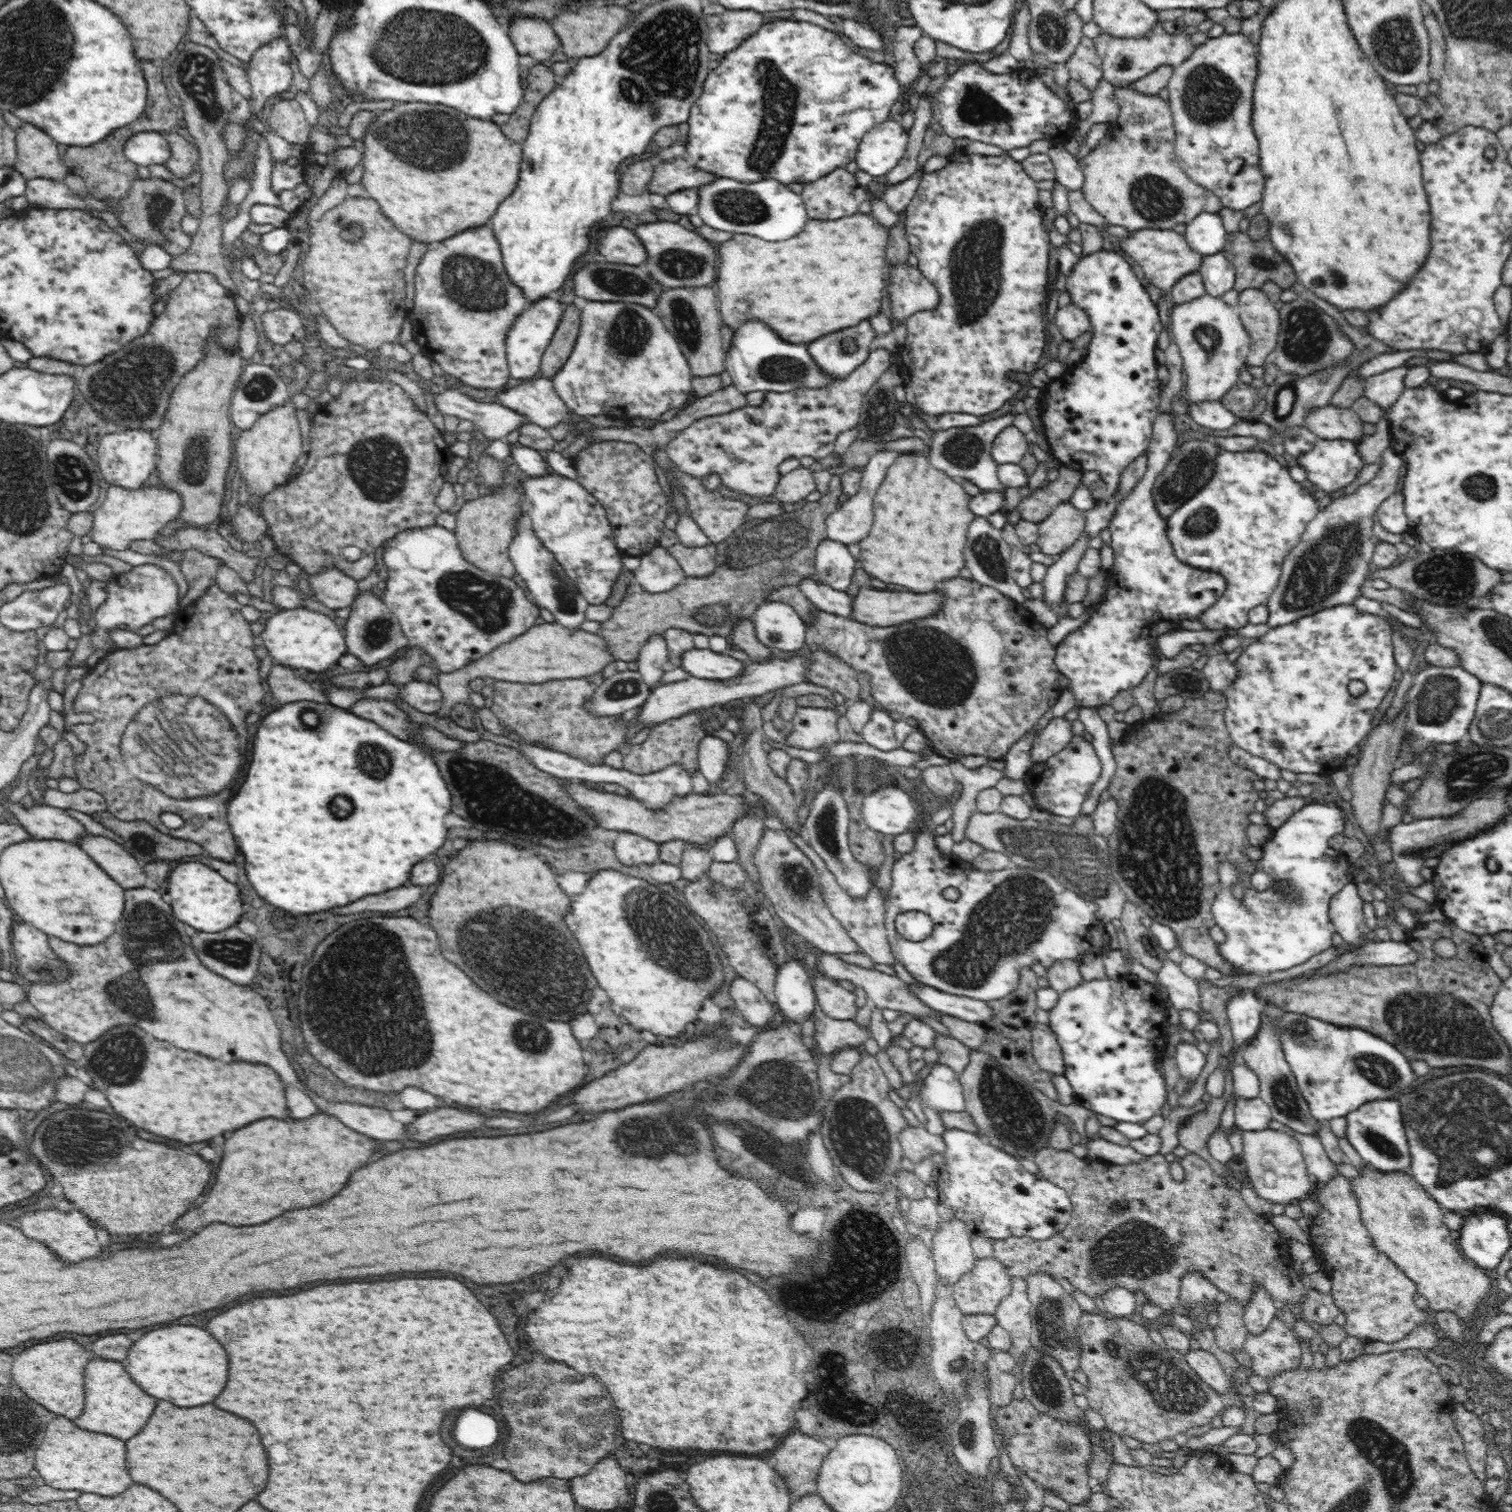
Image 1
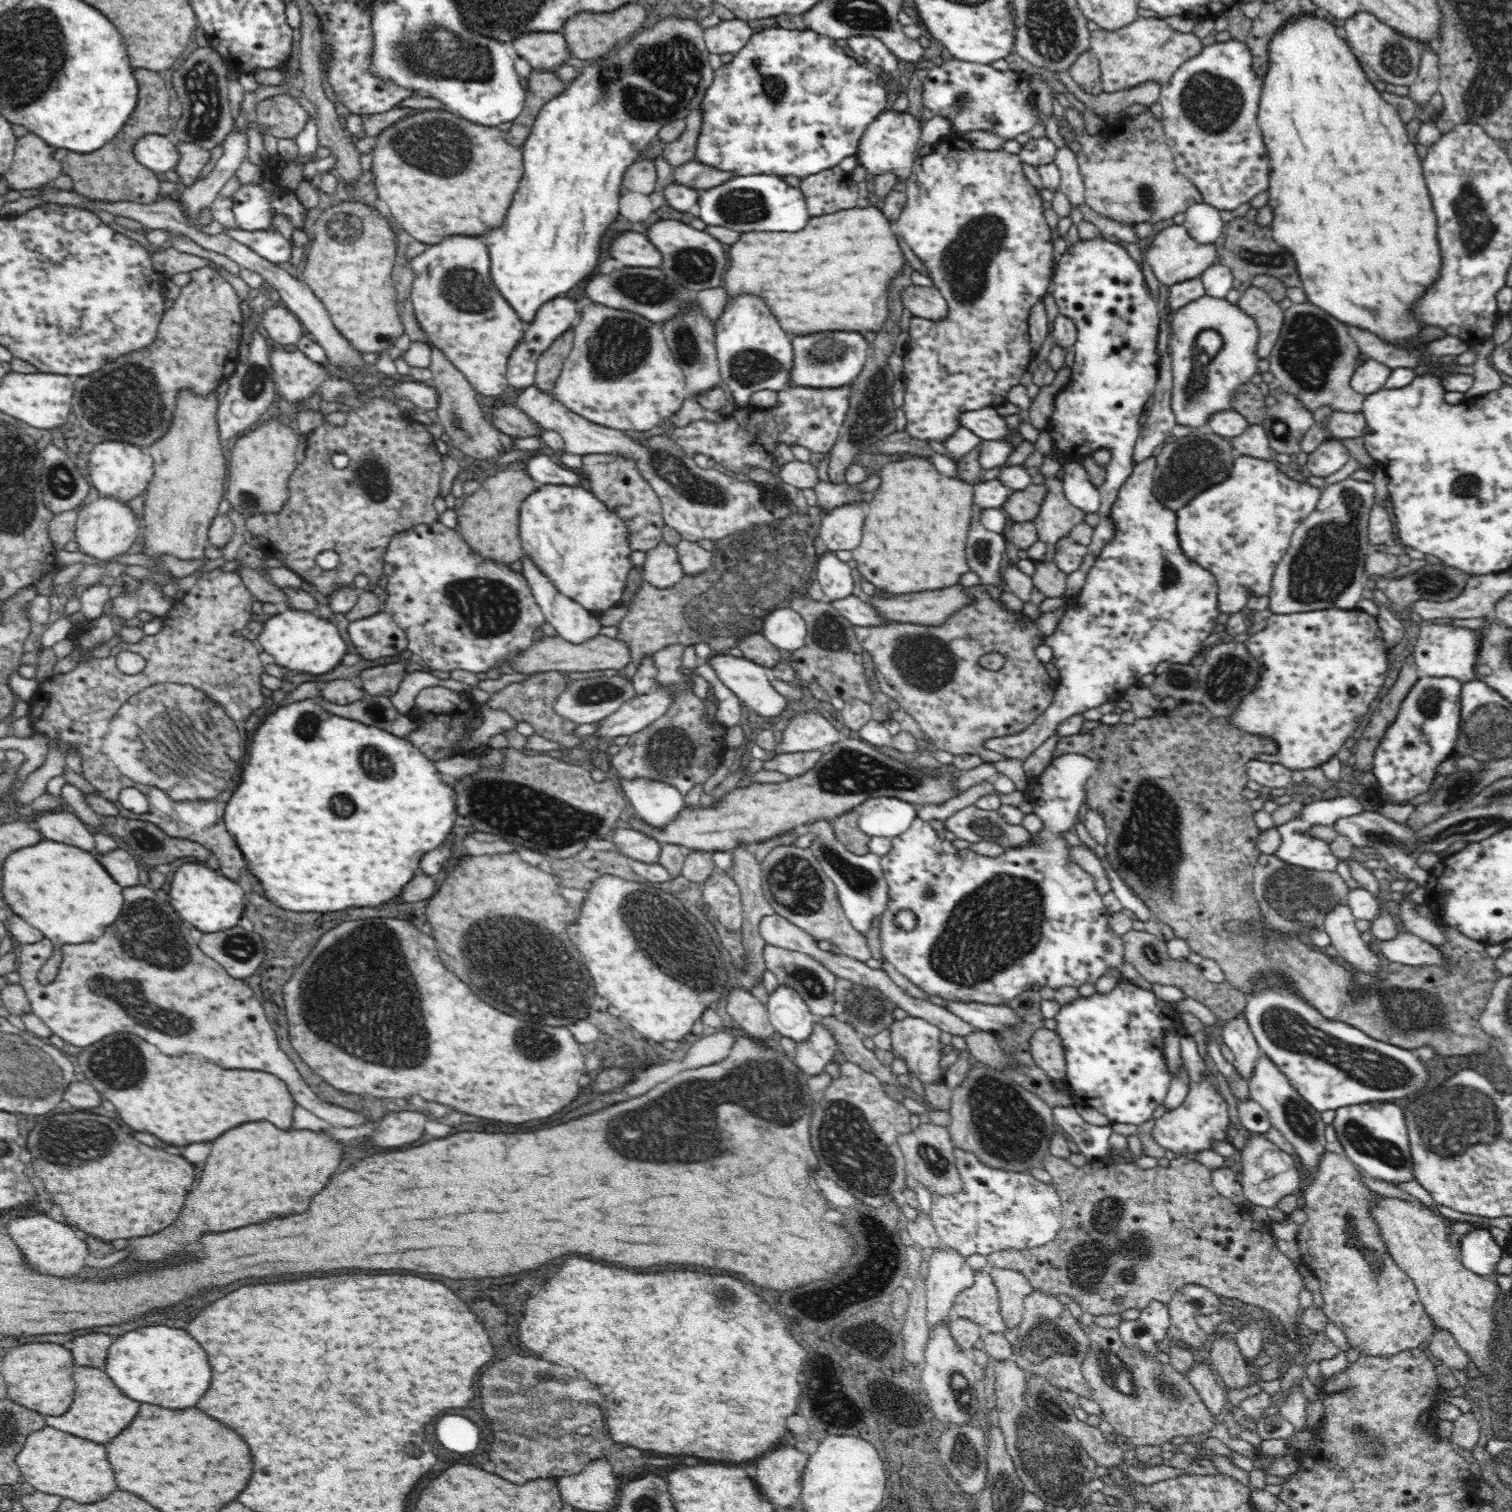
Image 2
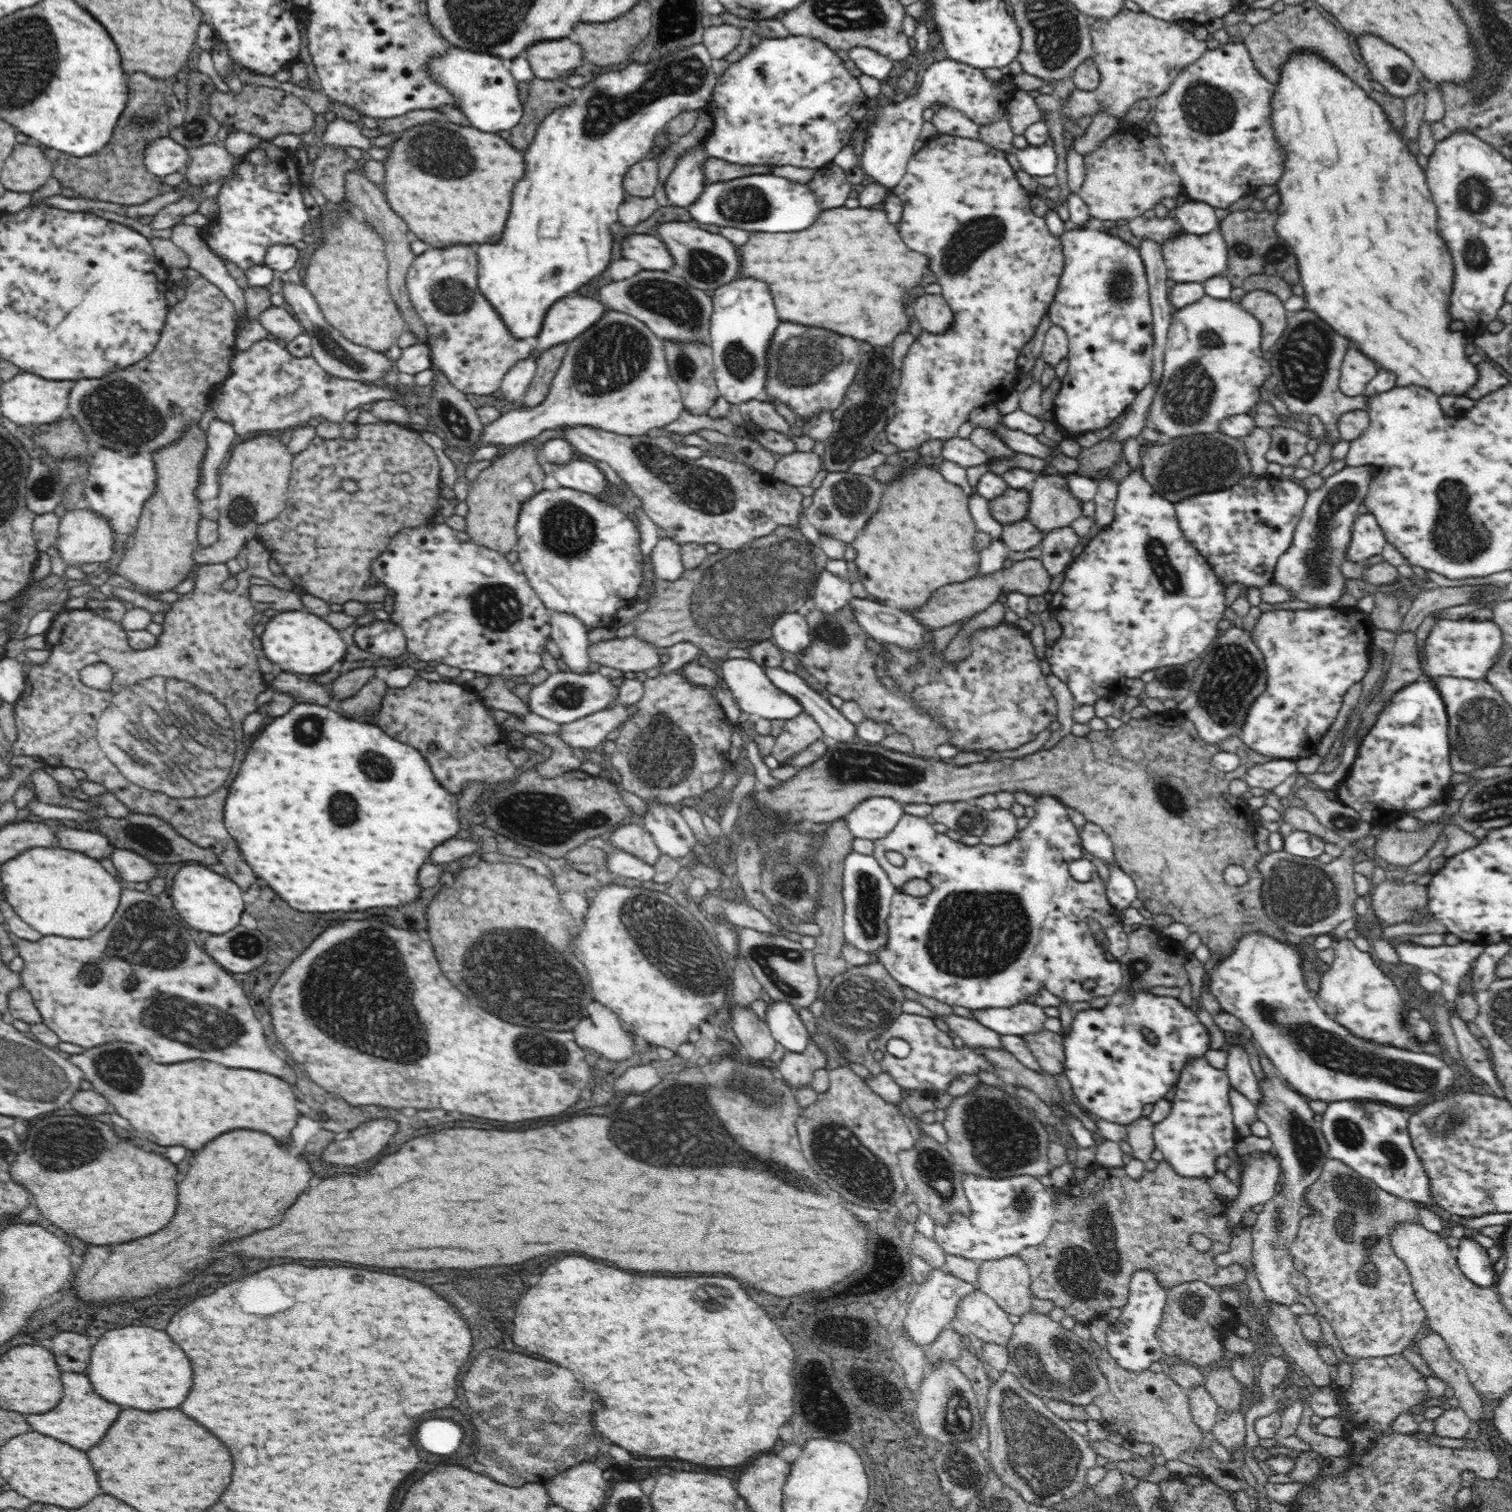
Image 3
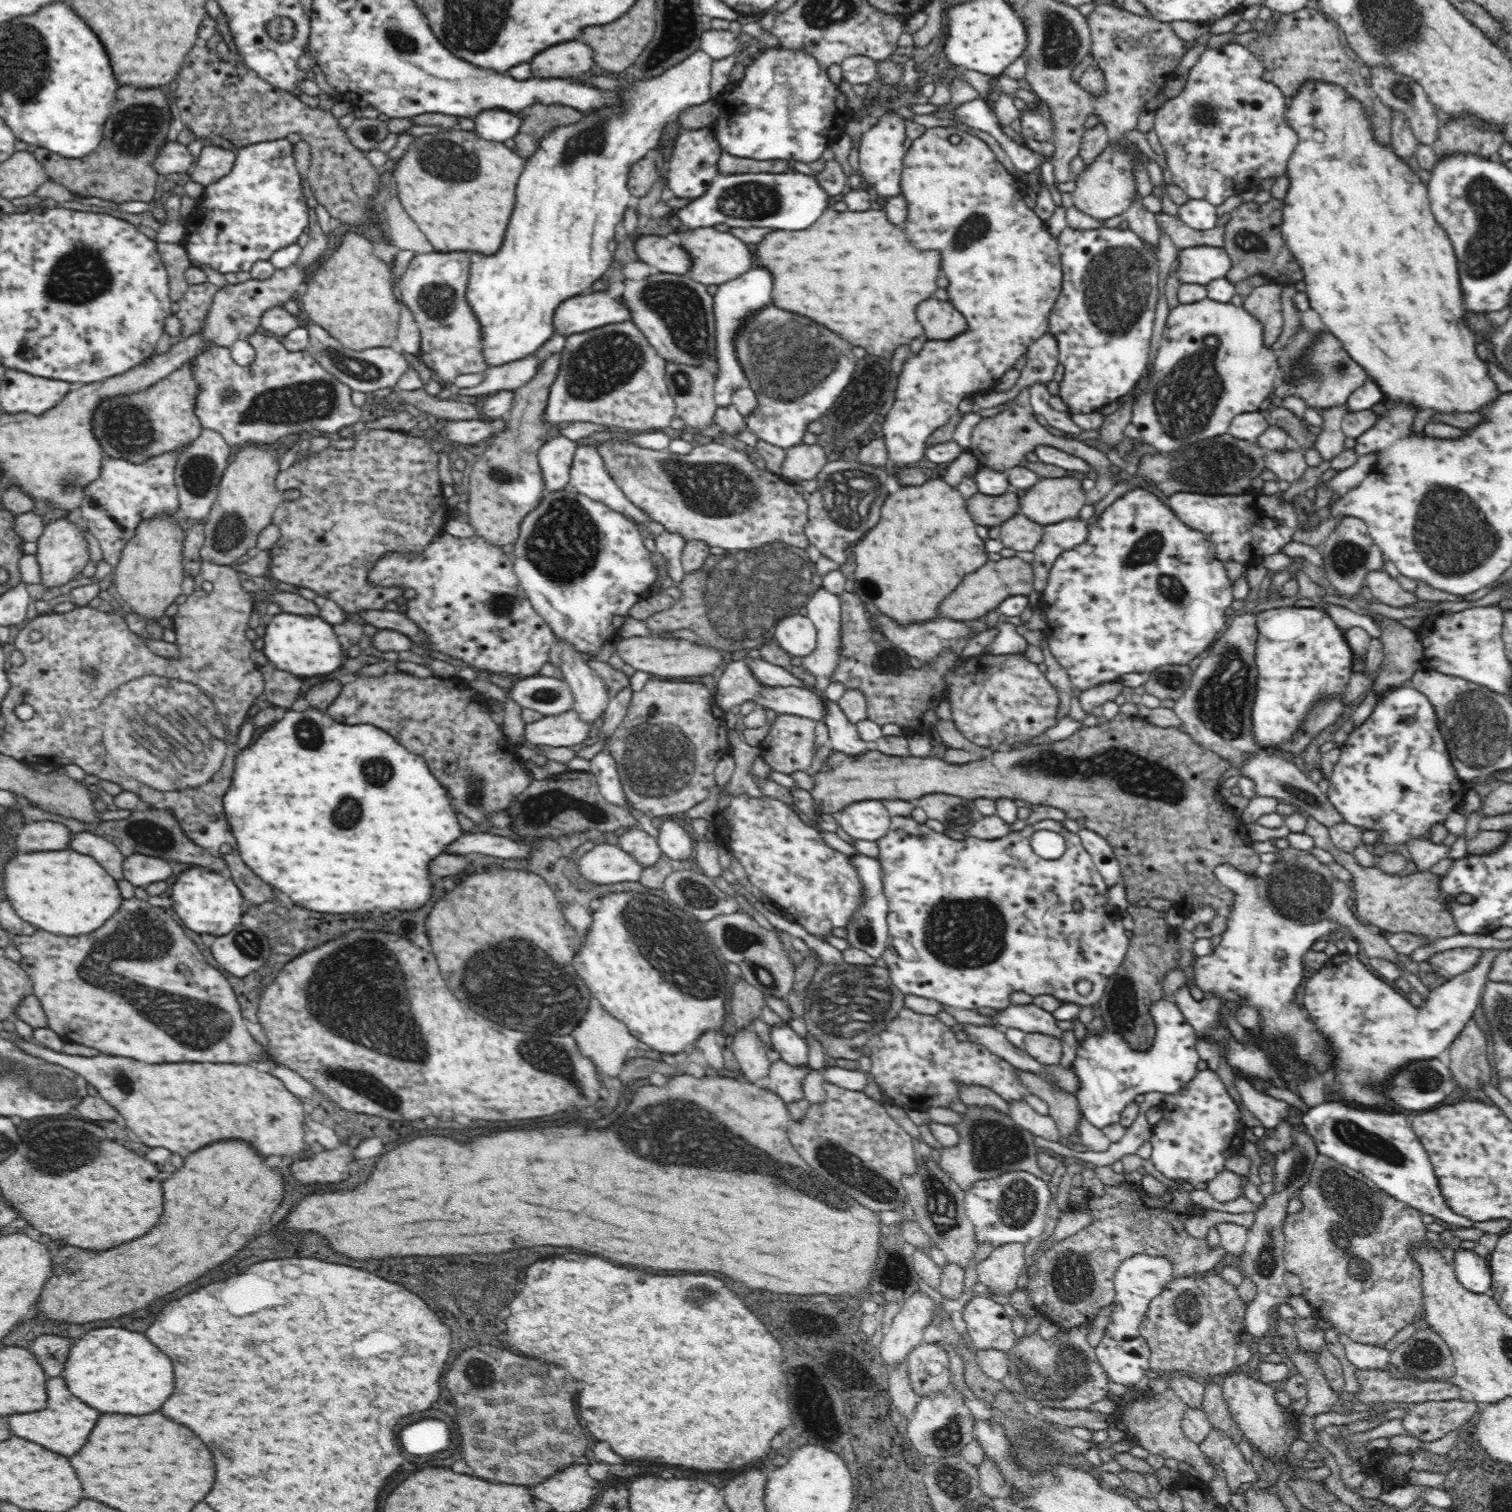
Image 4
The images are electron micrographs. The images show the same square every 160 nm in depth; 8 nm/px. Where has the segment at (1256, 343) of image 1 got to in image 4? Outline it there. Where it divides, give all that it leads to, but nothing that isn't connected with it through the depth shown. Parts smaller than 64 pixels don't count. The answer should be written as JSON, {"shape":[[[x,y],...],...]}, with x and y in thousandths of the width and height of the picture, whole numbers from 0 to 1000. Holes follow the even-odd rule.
{"shape":[[[840,187],[829,190],[827,195],[821,197],[822,203],[835,214],[835,226],[839,230],[850,218],[847,194],[848,190]]]}

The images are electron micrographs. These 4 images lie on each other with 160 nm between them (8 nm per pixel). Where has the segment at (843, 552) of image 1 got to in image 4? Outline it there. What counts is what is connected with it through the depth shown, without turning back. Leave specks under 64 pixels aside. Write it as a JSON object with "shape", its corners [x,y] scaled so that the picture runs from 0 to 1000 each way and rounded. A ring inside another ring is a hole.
{"shape":[[[542,388],[536,396],[528,403],[530,407],[534,407],[538,412],[540,416],[540,427],[536,433],[530,435],[530,439],[532,442],[534,443],[538,448],[540,452],[538,455],[545,457],[550,450],[550,446],[552,446],[554,442],[556,441],[555,430],[556,429],[556,415],[556,415],[556,407],[556,407],[556,398],[555,394],[550,393],[545,388]]]}

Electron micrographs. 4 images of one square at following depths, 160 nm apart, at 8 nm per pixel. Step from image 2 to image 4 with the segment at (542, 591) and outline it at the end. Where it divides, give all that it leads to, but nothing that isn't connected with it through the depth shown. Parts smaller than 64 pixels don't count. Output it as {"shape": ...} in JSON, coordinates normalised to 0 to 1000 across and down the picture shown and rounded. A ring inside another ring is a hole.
{"shape":[[[374,425],[368,427],[371,430],[370,443],[378,456],[378,470],[392,480],[402,467],[404,461],[401,454],[382,430]]]}

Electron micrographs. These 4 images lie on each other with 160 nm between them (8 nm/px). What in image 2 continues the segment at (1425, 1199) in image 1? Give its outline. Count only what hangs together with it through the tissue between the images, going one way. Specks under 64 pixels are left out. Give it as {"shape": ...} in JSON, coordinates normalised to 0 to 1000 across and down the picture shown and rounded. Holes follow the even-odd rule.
{"shape":[[[914,790],[914,795],[911,795],[911,797],[911,800],[909,800],[908,806],[911,806],[911,812],[913,813],[913,818],[922,835],[936,848],[938,860],[946,870],[947,874],[950,876],[950,878],[955,878],[959,881],[965,892],[967,892],[970,897],[976,899],[975,902],[980,907],[983,909],[989,907],[987,903],[988,897],[987,897],[985,889],[987,889],[987,884],[989,884],[989,874],[988,874],[987,864],[989,861],[991,850],[983,847],[982,844],[972,841],[967,837],[967,834],[962,827],[962,824],[959,822],[958,808],[949,799],[943,798],[939,794],[927,794],[915,790]]]}

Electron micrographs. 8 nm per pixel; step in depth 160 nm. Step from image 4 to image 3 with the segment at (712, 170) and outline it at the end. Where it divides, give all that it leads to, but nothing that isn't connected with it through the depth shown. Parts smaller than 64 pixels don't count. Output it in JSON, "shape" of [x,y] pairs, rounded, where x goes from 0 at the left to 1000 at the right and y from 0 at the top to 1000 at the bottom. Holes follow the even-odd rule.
{"shape":[[[464,95],[448,104],[440,122],[440,129],[446,136],[456,136],[464,129],[467,123],[466,108],[468,104]]]}

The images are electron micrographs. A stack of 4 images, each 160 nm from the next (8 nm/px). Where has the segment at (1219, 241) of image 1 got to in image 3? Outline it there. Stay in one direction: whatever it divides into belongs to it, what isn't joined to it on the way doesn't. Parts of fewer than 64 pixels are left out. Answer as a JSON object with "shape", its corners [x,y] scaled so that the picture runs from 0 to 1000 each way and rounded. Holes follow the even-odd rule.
{"shape":[[[786,132],[776,139],[782,152],[786,155],[795,156],[806,149],[807,145],[804,138],[798,134]]]}

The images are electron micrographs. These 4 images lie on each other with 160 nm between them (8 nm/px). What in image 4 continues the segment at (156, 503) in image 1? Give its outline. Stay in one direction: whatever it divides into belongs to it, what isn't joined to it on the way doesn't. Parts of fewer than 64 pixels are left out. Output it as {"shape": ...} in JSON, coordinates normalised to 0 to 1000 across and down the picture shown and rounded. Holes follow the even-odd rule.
{"shape":[[[44,343],[34,344],[30,347],[28,356],[28,361],[25,364],[25,372],[29,382],[29,388],[41,388],[50,383],[57,375],[60,370],[58,358],[56,356],[56,352],[52,348]]]}

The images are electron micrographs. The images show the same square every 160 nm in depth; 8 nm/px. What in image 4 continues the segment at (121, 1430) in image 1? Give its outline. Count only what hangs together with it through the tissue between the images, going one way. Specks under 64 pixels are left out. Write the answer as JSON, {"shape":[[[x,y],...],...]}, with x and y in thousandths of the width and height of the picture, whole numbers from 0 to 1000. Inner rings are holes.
{"shape":[[[33,911],[30,914],[30,918],[32,918],[32,931],[30,933],[20,933],[19,935],[8,935],[4,937],[4,939],[8,947],[16,952],[30,956],[32,959],[38,960],[41,963],[50,962],[54,958],[54,954],[57,954],[57,951],[60,950],[60,946],[62,946],[62,940],[65,940],[66,935],[65,933],[58,931],[50,925],[46,925],[46,922],[44,922],[44,917],[41,917],[41,911]]]}

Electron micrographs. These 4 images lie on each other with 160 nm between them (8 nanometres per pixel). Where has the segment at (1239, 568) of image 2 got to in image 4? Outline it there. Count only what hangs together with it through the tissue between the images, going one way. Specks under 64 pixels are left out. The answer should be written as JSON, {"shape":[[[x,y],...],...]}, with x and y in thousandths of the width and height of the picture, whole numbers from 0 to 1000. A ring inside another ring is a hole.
{"shape":[[[829,322],[818,327],[796,327],[779,325],[772,328],[772,334],[784,348],[798,354],[798,356],[803,360],[806,370],[819,372],[824,377],[833,374],[835,369],[838,366],[847,366],[849,361],[855,358],[855,354],[860,351],[860,339],[857,339],[854,333],[848,330],[848,325],[837,327]]]}

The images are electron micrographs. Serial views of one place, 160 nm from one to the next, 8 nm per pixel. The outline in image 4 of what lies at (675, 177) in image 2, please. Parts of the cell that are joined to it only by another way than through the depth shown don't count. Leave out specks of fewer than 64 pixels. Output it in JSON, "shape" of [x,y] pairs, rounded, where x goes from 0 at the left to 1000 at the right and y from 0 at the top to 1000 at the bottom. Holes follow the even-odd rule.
{"shape":[[[478,101],[476,103],[474,112],[477,115],[501,115],[507,114],[515,115],[520,113],[521,106],[488,104]]]}

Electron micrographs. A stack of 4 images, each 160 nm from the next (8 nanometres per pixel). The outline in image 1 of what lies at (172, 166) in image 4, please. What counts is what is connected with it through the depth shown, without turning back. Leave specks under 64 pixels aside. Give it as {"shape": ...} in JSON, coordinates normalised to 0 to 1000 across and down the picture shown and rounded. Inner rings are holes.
{"shape":[[[91,87],[81,97],[83,104],[90,109],[99,110],[100,108],[109,108],[113,99],[108,88]]]}

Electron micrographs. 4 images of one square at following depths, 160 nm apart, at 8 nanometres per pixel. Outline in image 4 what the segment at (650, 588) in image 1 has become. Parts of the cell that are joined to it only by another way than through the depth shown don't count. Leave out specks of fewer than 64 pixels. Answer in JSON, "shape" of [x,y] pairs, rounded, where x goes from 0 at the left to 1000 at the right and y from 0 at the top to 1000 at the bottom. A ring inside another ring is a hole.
{"shape":[[[439,351],[437,354],[433,354],[434,358],[434,365],[438,366],[440,370],[440,378],[442,381],[448,386],[454,382],[452,377],[450,368],[453,361],[454,356],[451,354]]]}

